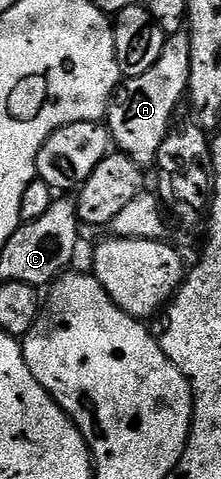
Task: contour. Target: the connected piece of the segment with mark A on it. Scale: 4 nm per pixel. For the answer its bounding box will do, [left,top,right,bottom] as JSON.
[107,35,191,167]

